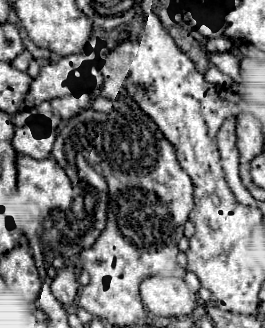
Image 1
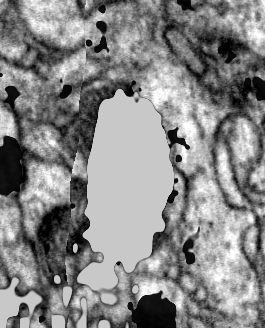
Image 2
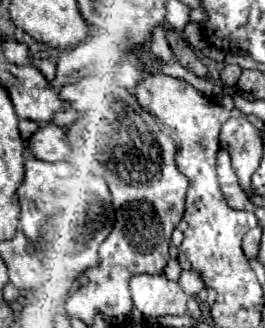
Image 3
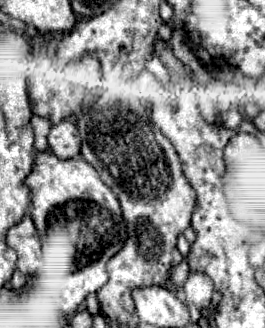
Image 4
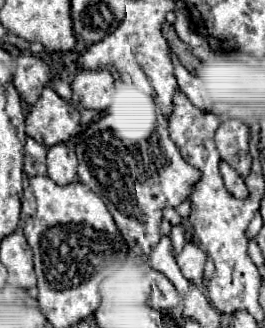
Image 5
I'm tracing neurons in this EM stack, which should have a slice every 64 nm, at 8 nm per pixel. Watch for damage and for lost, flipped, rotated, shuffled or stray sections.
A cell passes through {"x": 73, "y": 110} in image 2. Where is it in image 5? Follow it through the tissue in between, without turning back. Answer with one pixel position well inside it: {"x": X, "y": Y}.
{"x": 92, "y": 89}

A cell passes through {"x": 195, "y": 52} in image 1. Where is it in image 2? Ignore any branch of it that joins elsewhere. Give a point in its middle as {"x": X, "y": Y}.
{"x": 179, "y": 44}

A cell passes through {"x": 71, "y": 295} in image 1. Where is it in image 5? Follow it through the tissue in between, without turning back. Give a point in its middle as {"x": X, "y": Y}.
{"x": 76, "y": 245}

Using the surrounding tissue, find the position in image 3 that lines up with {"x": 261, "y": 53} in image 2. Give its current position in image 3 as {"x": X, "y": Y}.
{"x": 262, "y": 55}

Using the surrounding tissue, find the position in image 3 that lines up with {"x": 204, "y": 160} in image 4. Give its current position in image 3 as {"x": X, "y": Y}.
{"x": 198, "y": 146}

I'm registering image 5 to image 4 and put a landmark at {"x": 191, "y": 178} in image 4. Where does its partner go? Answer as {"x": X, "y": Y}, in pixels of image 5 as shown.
{"x": 183, "y": 156}

